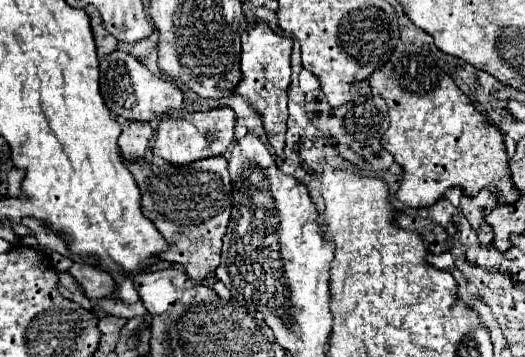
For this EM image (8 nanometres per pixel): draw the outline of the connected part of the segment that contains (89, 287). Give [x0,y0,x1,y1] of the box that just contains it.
[68,262,114,300]

